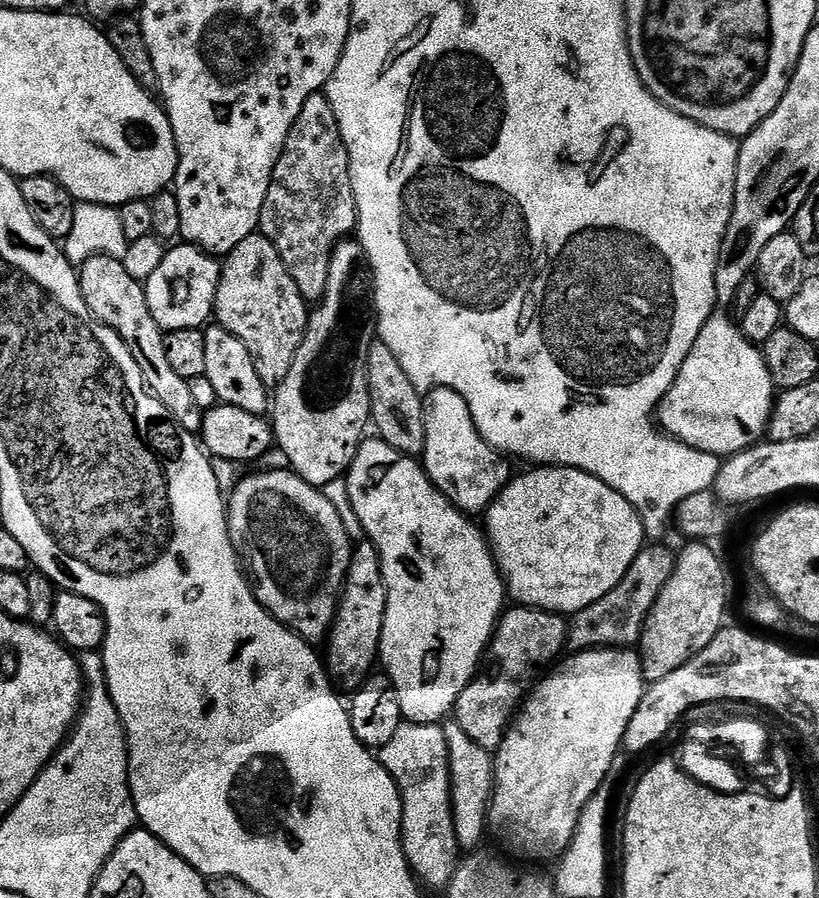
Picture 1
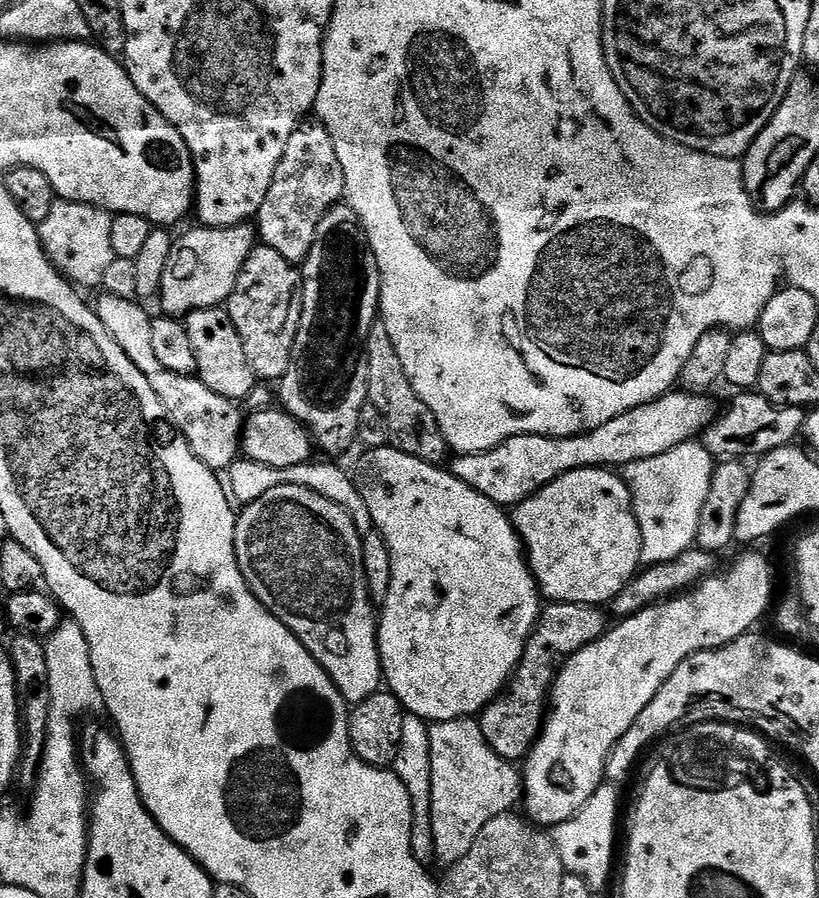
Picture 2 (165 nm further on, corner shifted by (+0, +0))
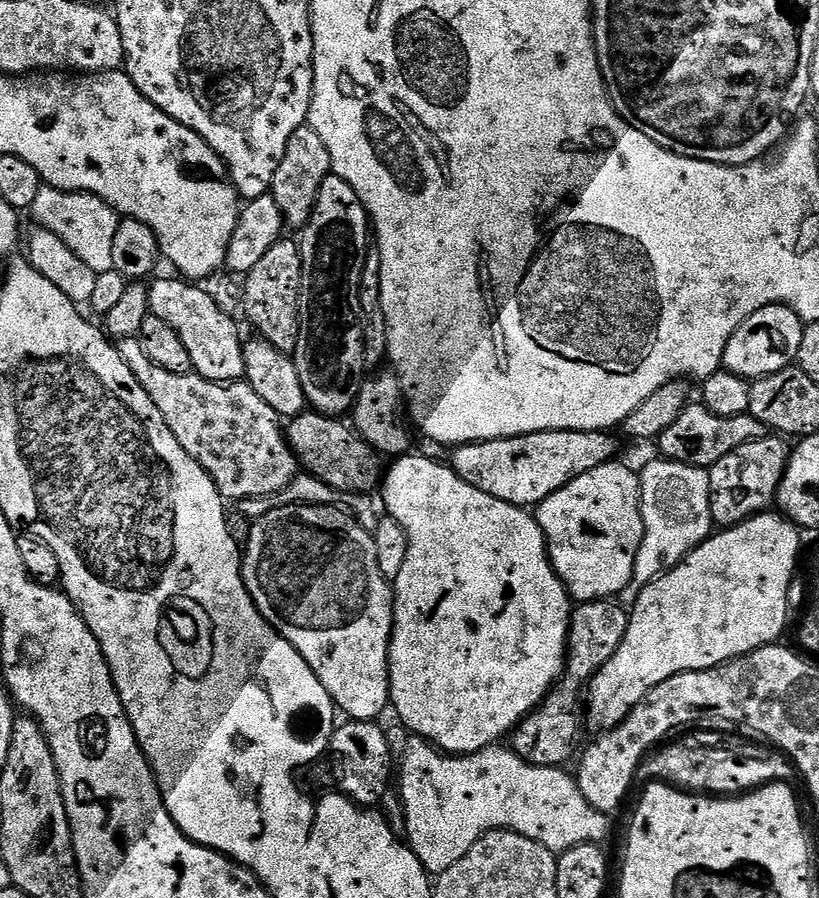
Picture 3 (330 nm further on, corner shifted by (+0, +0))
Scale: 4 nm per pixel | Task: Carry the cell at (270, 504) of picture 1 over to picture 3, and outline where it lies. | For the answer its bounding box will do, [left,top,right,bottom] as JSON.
[242,504,394,720]

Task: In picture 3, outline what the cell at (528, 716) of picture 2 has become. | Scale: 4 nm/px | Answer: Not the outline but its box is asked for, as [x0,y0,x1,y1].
[510,598,629,768]

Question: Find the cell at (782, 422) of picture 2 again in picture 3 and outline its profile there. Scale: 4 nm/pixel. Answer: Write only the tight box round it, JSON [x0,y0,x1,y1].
[658,402,769,470]

